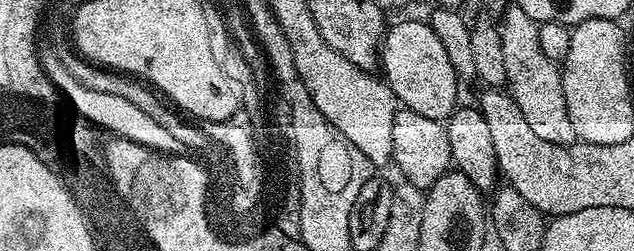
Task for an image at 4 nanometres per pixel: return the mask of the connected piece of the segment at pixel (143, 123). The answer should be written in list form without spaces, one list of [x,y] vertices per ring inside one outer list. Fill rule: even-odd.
[[[41,42],[37,50],[47,78],[67,100],[73,111],[84,114],[99,129],[108,131],[117,137],[128,138],[140,146],[146,146],[165,154],[183,155],[185,153],[185,146],[176,136],[171,135],[162,124],[155,123],[146,112],[142,111],[142,108],[135,107],[130,100],[123,99],[122,96],[113,96],[110,92],[91,91],[90,88],[75,80],[62,64],[60,53],[53,43]]]

